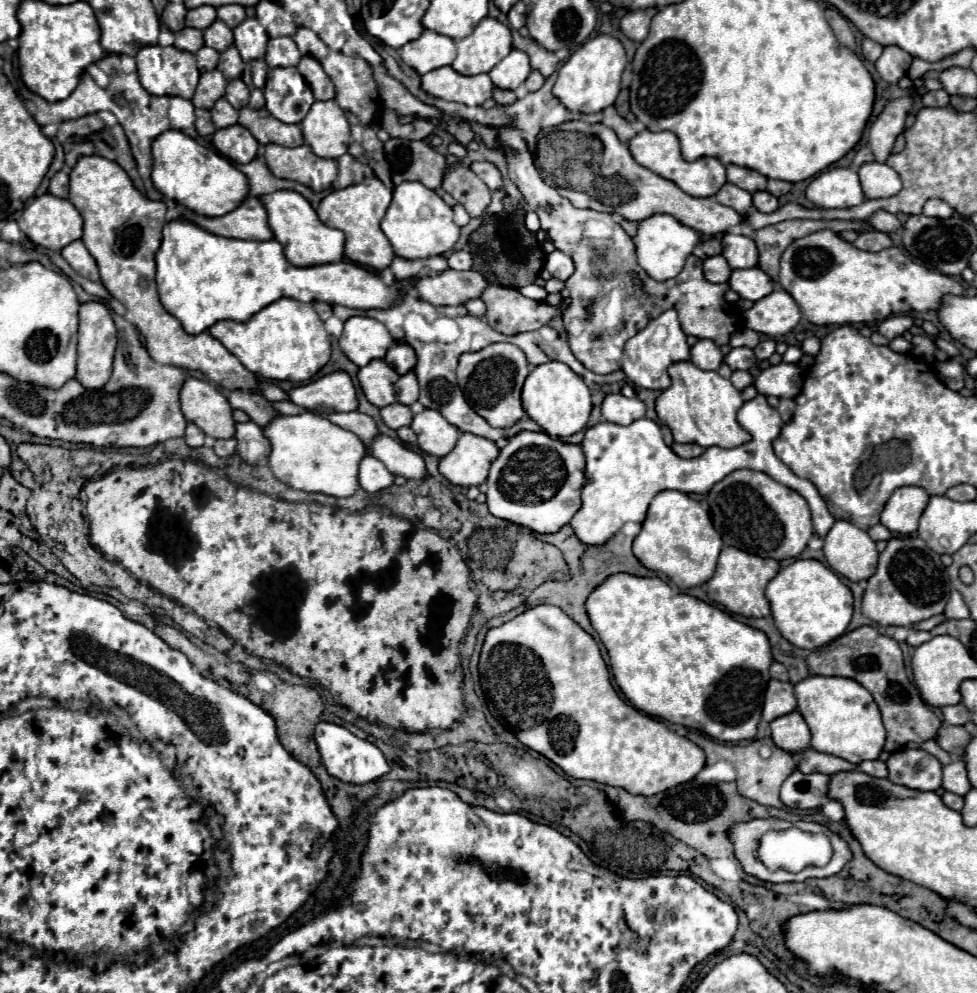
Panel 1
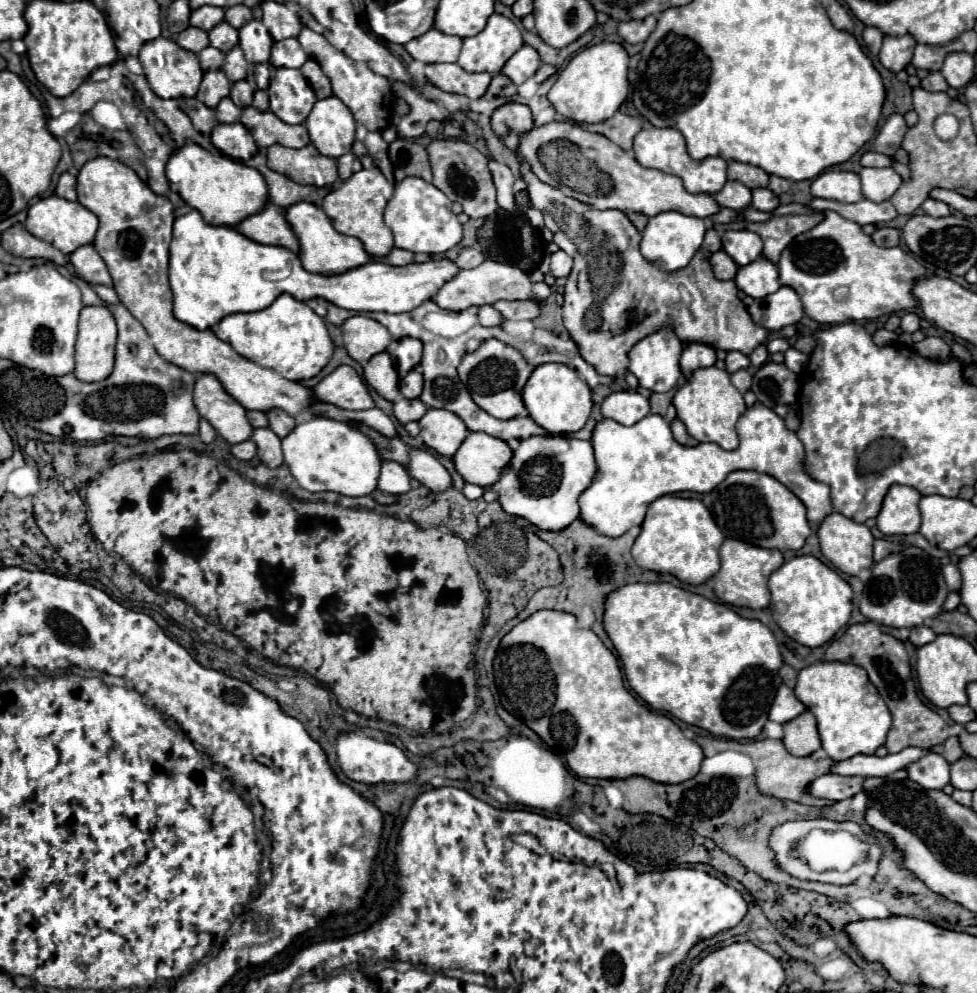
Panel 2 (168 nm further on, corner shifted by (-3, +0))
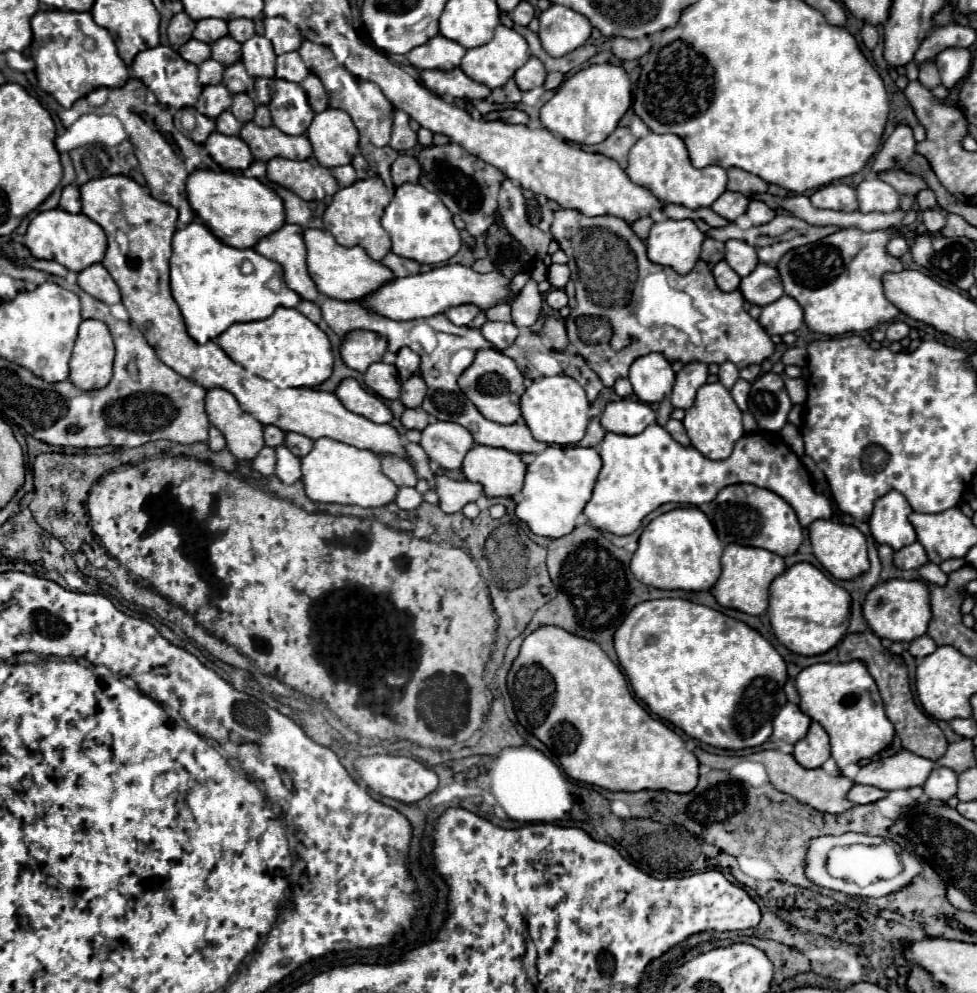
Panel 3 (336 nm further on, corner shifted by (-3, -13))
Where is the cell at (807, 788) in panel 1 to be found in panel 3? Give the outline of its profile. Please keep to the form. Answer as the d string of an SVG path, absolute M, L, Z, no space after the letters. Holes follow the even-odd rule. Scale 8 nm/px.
M853 785L847 793L847 799L853 805L865 805L865 803L875 803L879 799L883 799L887 793L881 789L875 789L871 785Z

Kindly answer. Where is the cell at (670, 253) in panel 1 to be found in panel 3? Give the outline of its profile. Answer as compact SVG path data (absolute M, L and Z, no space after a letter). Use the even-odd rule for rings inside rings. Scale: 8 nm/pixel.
M665 219L655 223L645 239L647 257L653 263L675 269L679 275L687 275L699 259L703 239L705 235L691 219Z

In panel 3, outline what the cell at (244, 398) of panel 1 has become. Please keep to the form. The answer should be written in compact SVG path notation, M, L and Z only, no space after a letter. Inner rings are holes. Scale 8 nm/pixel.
M285 433L285 447L295 455L295 457L303 457L311 451L313 441L305 435L299 433Z

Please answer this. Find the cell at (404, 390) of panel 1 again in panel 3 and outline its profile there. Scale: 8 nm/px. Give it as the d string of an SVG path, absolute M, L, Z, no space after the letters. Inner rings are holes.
M413 375L401 385L401 403L405 407L421 407L425 395L427 395L427 385L421 379L421 375Z

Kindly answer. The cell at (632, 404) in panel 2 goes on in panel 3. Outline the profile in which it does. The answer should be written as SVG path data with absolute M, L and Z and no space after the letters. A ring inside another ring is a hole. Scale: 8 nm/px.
M613 401L601 415L601 425L619 435L639 435L645 427L655 423L655 411L641 401Z

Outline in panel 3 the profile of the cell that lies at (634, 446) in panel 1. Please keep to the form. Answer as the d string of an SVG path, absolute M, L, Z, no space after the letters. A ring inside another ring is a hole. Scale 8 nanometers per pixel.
M655 423L633 437L607 433L597 445L597 453L603 459L603 467L583 515L591 527L619 537L635 533L641 521L663 503L699 507L713 501L723 487L735 483L753 483L777 493L795 509L803 527L809 527L817 519L831 519L833 515L829 499L815 493L811 475L777 433L747 433L735 443L729 459L711 461L695 447L683 447L673 441L665 427Z

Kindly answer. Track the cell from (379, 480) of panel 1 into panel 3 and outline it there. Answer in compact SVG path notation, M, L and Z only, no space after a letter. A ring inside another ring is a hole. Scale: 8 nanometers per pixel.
M401 487L395 495L395 503L399 509L417 509L423 503L421 493L417 493L413 487Z

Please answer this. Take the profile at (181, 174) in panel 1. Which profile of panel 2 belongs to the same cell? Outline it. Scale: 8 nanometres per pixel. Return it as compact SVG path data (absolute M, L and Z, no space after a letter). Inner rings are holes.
M185 144L167 164L167 178L171 190L177 192L191 208L199 210L203 220L213 226L237 228L247 216L253 216L267 204L267 182L259 170L249 168L227 156L211 154L197 144Z

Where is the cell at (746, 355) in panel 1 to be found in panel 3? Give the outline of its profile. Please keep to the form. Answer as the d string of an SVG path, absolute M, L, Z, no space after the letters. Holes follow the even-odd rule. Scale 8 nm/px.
M723 363L721 369L719 369L719 381L721 381L727 389L731 389L737 379L739 379L739 369L737 369L733 363Z

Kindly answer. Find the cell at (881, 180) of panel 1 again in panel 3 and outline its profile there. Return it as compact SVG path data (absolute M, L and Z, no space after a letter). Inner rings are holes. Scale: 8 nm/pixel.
M865 179L857 187L857 199L859 199L859 211L871 213L871 211L895 211L899 207L899 193L879 181L879 179Z

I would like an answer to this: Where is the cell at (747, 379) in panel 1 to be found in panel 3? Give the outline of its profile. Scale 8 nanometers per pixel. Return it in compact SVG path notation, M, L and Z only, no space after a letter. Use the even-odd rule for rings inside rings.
M739 379L733 385L733 389L731 389L731 395L733 395L733 399L735 399L735 403L737 403L737 407L741 411L747 411L747 395L749 395L749 389L751 389L751 383L749 381L743 381L743 379Z

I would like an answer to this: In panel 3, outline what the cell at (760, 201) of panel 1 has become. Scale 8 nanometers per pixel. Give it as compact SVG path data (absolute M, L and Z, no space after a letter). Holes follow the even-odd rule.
M751 199L749 209L747 209L747 217L753 221L753 225L765 225L775 217L775 211L769 205L765 205L763 201Z

